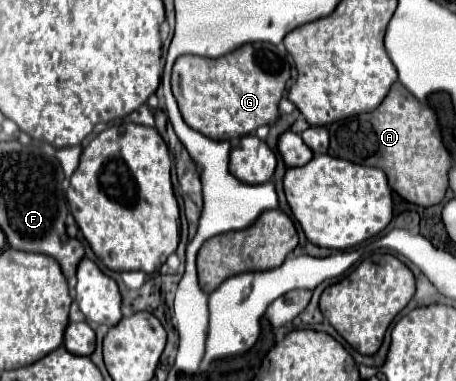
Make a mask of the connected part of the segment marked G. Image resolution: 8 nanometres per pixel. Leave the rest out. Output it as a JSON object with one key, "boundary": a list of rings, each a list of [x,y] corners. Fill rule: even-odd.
{"boundary":[[[270,43],[244,45],[218,59],[184,55],[176,59],[174,71],[180,79],[178,107],[182,119],[194,131],[218,141],[244,137],[254,133],[260,125],[276,121],[278,101],[290,79],[290,65],[284,61],[284,49]]]}

